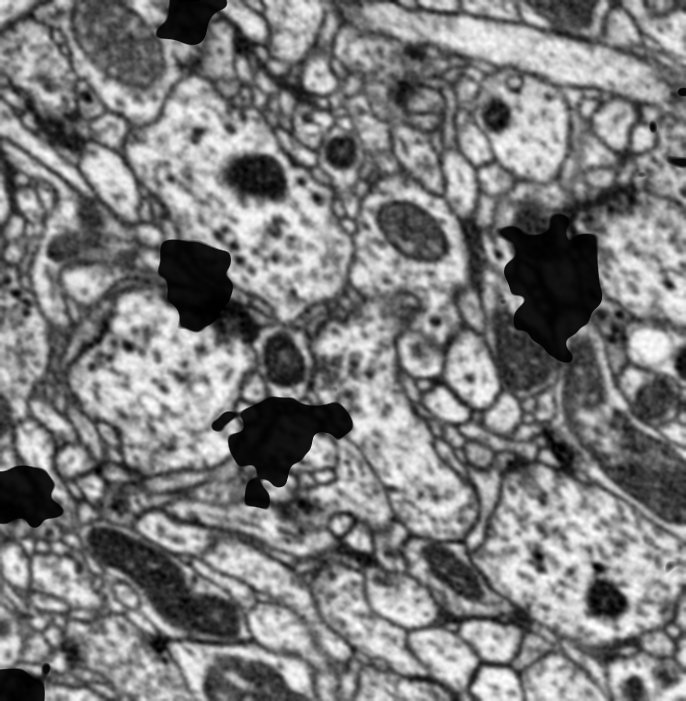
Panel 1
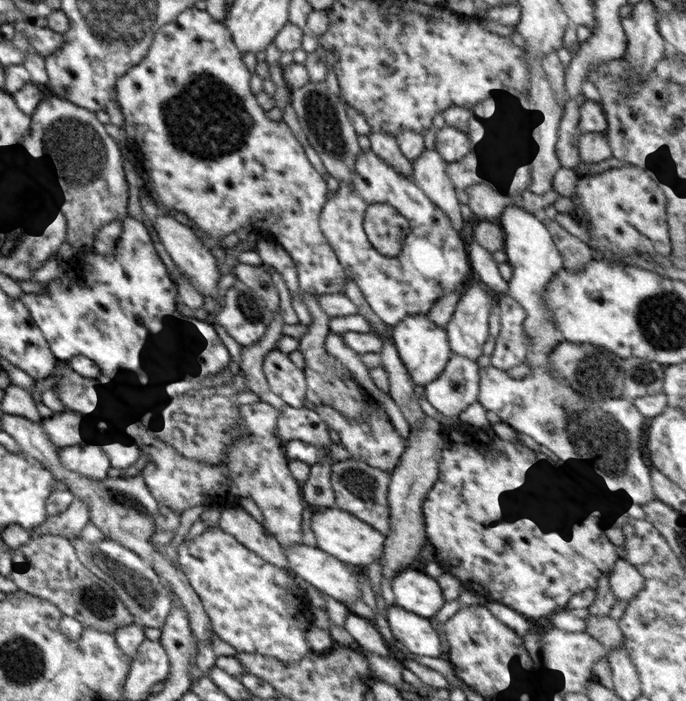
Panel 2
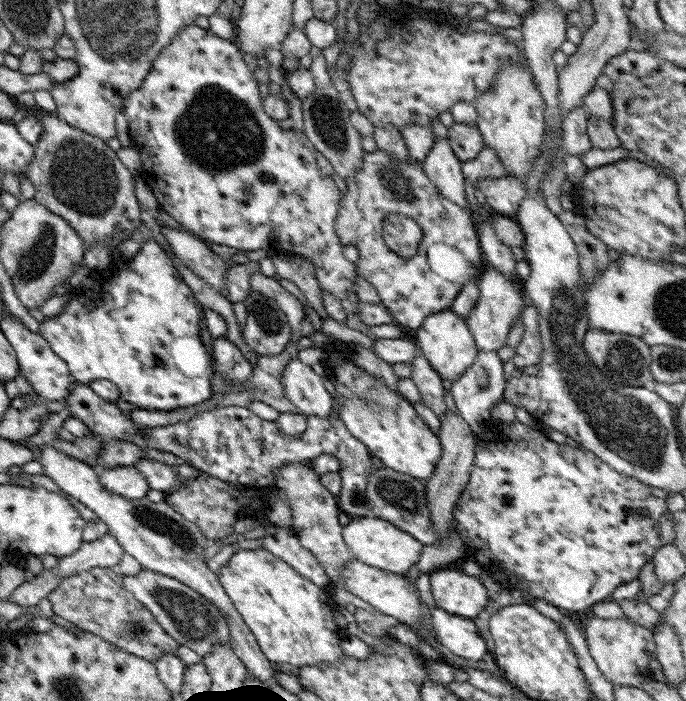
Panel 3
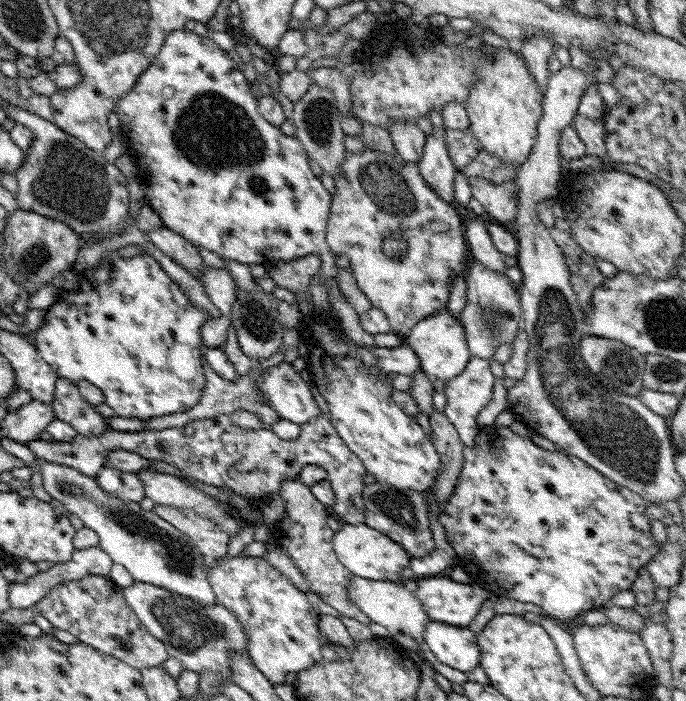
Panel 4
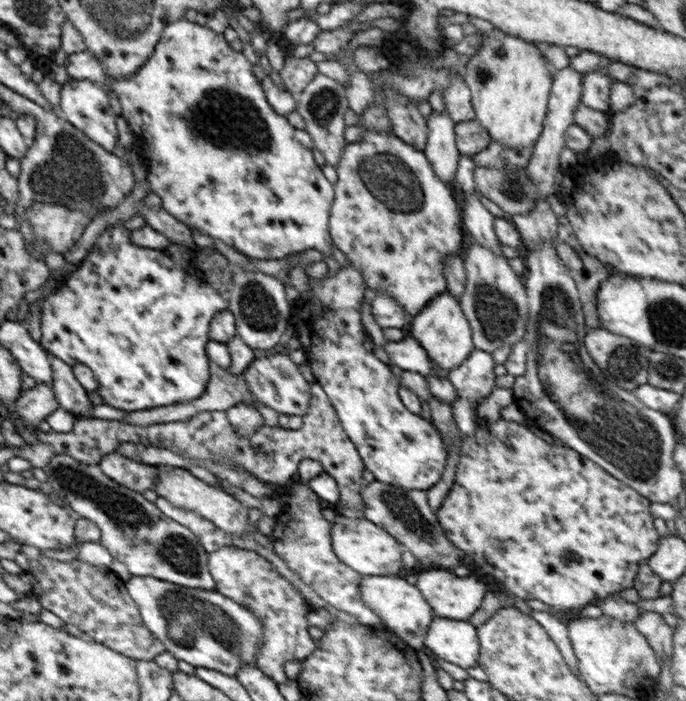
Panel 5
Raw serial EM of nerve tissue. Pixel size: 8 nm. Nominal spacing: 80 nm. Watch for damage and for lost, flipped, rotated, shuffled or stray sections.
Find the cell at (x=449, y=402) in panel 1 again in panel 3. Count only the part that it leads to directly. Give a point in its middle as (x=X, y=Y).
(x=392, y=351)

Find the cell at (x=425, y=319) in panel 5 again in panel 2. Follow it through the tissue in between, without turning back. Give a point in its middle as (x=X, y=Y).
(x=424, y=348)

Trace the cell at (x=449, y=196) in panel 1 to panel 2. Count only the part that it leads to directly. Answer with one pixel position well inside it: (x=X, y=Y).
(x=429, y=170)

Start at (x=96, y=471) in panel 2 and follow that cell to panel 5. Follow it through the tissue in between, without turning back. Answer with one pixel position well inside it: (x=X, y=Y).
(x=138, y=477)

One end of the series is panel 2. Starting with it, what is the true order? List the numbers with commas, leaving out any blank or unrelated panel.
2, 3, 4, 5, 1

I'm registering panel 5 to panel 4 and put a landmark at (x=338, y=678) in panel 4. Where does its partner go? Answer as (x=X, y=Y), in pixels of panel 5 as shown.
(x=337, y=672)

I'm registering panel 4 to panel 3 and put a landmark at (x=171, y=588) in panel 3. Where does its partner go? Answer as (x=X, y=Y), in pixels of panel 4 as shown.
(x=162, y=596)

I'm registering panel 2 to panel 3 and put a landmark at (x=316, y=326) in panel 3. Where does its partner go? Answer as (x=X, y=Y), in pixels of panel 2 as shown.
(x=292, y=314)

